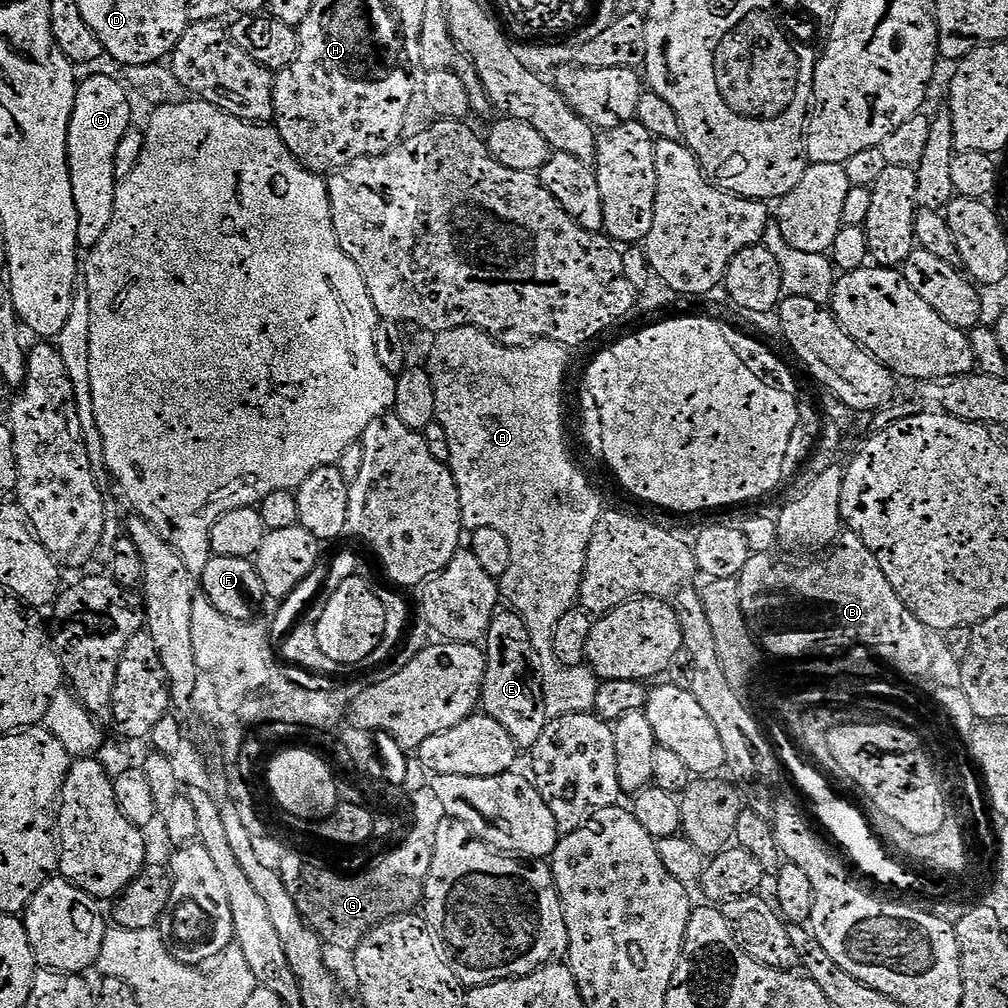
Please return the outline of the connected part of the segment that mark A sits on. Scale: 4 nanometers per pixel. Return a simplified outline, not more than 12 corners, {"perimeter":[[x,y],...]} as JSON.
{"perimeter":[[435,337],[462,525],[510,546],[499,595],[549,718],[601,681],[554,656],[600,496],[564,445],[569,349]]}

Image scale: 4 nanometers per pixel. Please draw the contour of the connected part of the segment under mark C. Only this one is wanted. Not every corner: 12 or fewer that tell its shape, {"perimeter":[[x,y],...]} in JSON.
{"perimeter":[[81,79],[68,127],[78,245],[106,234],[129,89]]}

